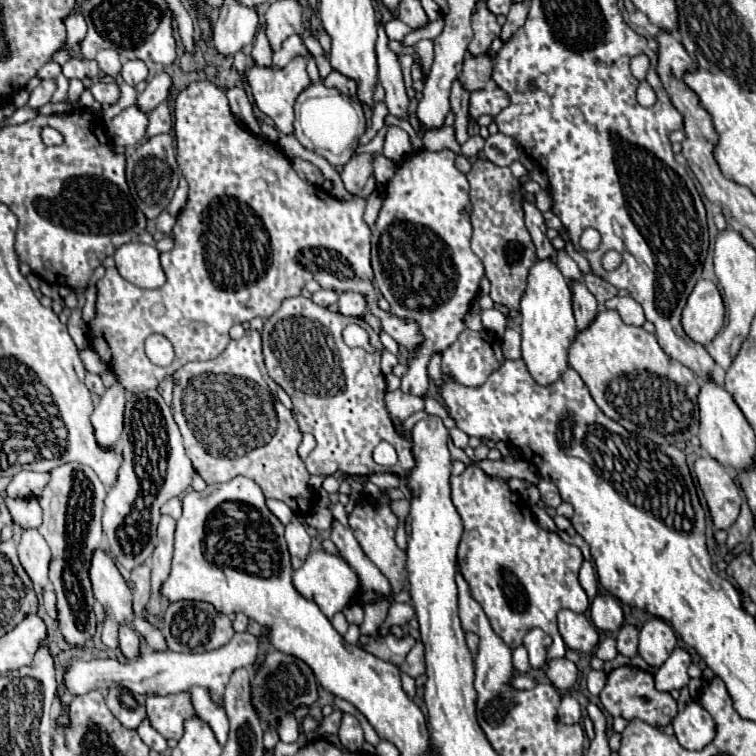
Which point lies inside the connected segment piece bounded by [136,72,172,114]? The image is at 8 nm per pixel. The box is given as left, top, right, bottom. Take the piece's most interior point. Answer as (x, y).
(156, 92)

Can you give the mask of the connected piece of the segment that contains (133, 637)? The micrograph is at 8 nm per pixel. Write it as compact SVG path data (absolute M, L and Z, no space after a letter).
M130 626L120 628L120 650L126 658L136 658L140 652L140 636Z

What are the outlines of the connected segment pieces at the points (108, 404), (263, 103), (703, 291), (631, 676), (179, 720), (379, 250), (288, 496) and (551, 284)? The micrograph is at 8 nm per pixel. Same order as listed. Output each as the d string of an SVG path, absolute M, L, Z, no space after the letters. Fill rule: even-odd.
M116 382L112 388L106 390L106 394L100 398L100 404L94 408L90 420L100 448L112 448L118 444L122 434L124 404L126 404L126 392Z
M296 56L292 58L284 68L272 68L272 66L258 66L256 62L252 62L252 66L248 68L248 84L252 88L252 96L258 104L258 108L270 116L276 124L276 128L282 134L294 134L292 130L292 122L294 122L294 100L298 98L298 94L308 88L312 84L312 80L308 78L306 72L306 58L304 56Z
M696 282L682 312L682 326L698 344L708 344L724 326L724 304L714 282Z
M620 666L608 674L608 682L606 682L604 690L600 692L600 702L602 702L602 708L606 712L610 712L612 716L622 716L626 720L640 718L640 720L648 722L650 726L664 728L678 712L676 700L678 700L680 693L678 690L673 690L671 695L668 692L656 690L654 676L650 672L644 672L636 666Z
M188 692L168 694L168 696L148 696L146 698L148 720L154 730L158 730L166 740L178 740L184 732L184 720L194 716Z
M450 150L414 152L398 164L394 178L384 188L384 202L376 220L376 228L372 232L374 284L390 302L390 314L414 320L422 332L422 344L418 344L418 348L414 348L414 352L408 352L406 356L408 370L402 376L402 392L424 396L430 386L430 378L426 372L430 358L454 344L454 340L466 328L464 314L470 310L472 300L478 294L480 280L484 278L484 264L470 248L470 212L472 204L468 198L468 180L460 170L456 170L454 152Z
M246 330L240 340L230 340L226 350L214 360L188 362L174 372L174 402L172 412L176 414L176 424L184 438L186 454L192 460L196 472L206 484L228 482L234 476L252 478L264 492L266 498L276 498L286 502L294 514L306 516L312 510L312 492L308 486L308 470L298 458L298 444L302 434L292 412L276 412L276 384L264 374L264 356L260 332Z
M554 258L538 260L528 274L528 284L520 300L522 314L522 360L538 384L556 382L568 368L570 340L576 336L576 320L572 314L572 290L568 280L558 272Z

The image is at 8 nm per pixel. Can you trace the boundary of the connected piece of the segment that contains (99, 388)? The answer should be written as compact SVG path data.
M86 374L86 380L84 380L84 384L88 386L88 390L92 392L92 394L96 394L96 396L102 396L104 394L104 384L102 384L102 380L100 380L100 376L96 376L96 374Z

